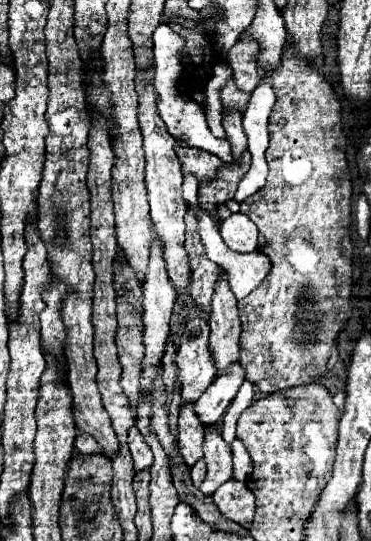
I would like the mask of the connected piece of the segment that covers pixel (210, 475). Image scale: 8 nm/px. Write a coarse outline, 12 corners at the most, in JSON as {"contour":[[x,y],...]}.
{"contour":[[205,427],[207,477],[201,493],[211,497],[233,477],[231,447],[217,427]]}

